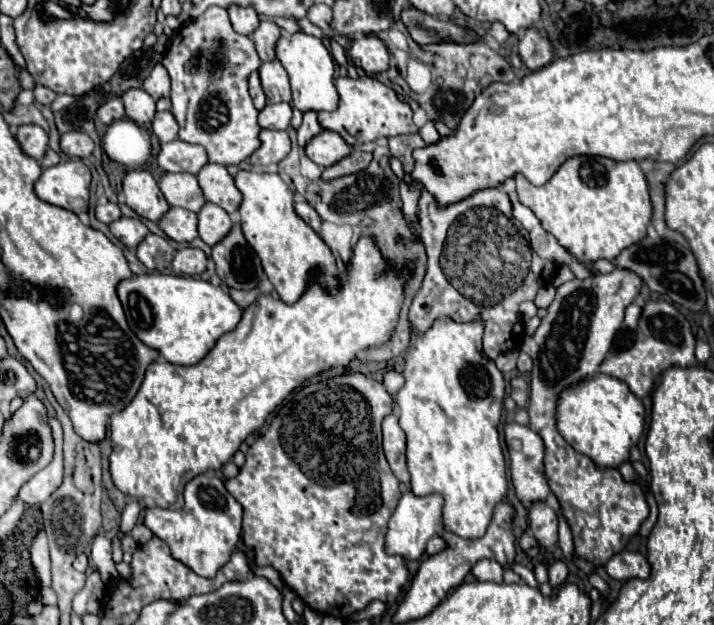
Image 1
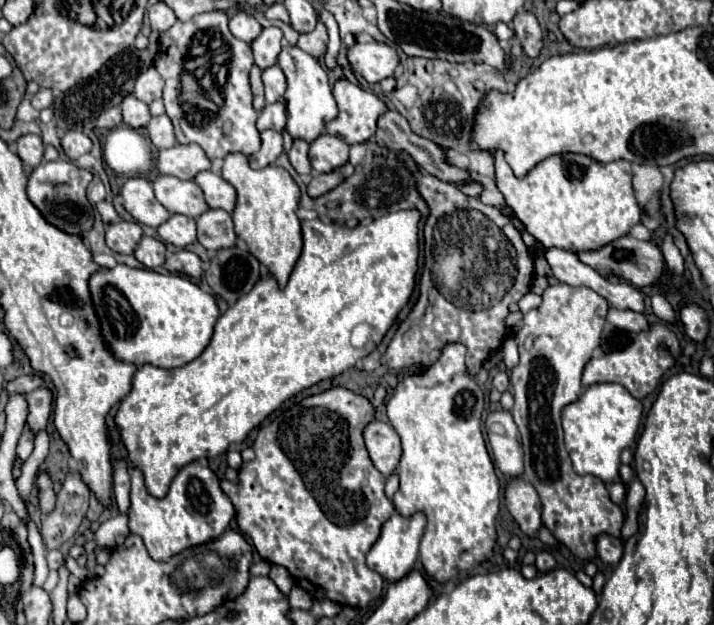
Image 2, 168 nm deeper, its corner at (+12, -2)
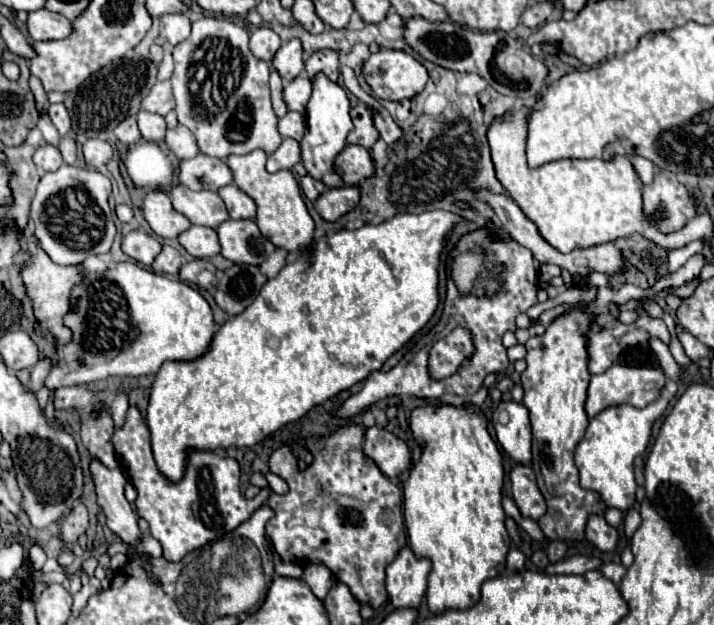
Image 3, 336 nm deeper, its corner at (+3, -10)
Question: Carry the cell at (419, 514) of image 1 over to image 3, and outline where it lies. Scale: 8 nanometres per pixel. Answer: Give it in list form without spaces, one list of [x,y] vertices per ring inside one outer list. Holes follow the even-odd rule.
[[[405,547],[397,559],[387,567],[385,587],[389,601],[395,609],[419,607],[427,589],[427,577],[431,571],[429,559],[417,559],[409,547]]]

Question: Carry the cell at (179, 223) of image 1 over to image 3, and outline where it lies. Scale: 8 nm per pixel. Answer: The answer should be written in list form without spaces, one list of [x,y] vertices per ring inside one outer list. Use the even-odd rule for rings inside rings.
[[[189,227],[187,231],[183,231],[179,235],[179,243],[193,255],[199,259],[209,259],[215,257],[221,247],[219,247],[219,239],[217,239],[217,231],[209,229],[209,227]]]

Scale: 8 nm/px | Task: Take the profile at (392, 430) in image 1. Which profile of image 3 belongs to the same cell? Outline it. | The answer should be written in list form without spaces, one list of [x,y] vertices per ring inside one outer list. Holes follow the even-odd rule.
[[[375,425],[367,427],[367,431],[365,431],[363,453],[369,459],[373,459],[377,463],[377,467],[389,479],[397,479],[411,465],[411,451],[405,445],[405,441],[397,439],[395,435],[387,433]]]

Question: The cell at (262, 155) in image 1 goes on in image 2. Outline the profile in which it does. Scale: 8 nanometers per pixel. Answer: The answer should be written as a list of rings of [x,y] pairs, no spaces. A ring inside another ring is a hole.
[[[272,129],[262,131],[260,139],[262,139],[260,151],[256,151],[254,155],[248,157],[252,169],[262,169],[262,167],[272,165],[282,153],[282,135],[278,131],[272,131]]]

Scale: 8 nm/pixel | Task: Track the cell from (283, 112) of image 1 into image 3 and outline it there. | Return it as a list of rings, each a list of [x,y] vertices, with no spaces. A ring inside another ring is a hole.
[[[289,111],[283,119],[279,119],[279,133],[301,141],[305,135],[305,115],[299,111]]]

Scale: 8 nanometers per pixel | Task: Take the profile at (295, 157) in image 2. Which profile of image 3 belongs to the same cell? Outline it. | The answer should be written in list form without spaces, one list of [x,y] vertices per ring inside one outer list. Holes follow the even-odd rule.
[[[305,175],[305,177],[301,177],[301,189],[303,189],[305,197],[315,203],[315,199],[325,191],[325,185],[321,181],[313,179],[311,175]]]

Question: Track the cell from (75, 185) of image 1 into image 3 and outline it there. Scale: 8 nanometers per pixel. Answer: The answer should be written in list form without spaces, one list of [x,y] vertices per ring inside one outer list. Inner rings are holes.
[[[61,165],[57,171],[45,173],[37,185],[31,203],[33,235],[41,249],[57,265],[83,265],[91,255],[103,255],[111,249],[115,223],[109,209],[111,181],[93,169]]]

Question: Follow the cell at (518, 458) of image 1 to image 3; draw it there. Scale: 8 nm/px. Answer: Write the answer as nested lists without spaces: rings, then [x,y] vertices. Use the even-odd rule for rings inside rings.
[[[501,401],[493,412],[496,440],[515,463],[531,463],[531,423],[523,403]]]

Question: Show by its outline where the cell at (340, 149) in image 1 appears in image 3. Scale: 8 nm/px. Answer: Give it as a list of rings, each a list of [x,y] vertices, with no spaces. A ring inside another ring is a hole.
[[[347,145],[335,159],[335,171],[349,185],[359,185],[363,179],[375,175],[375,163],[369,149],[361,145]]]

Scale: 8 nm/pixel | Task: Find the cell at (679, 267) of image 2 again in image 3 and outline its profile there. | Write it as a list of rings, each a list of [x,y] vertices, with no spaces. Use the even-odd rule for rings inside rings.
[[[629,155],[629,159],[631,159],[631,163],[633,163],[635,173],[637,173],[639,179],[643,181],[643,185],[645,185],[645,183],[651,183],[651,181],[653,181],[655,165],[649,163],[649,159],[641,159],[641,157],[637,157],[637,155]]]

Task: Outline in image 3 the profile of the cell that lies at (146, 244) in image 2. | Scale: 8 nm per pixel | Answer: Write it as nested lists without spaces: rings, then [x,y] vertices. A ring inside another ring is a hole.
[[[169,245],[163,247],[163,251],[157,255],[157,259],[153,261],[153,271],[155,273],[163,273],[163,275],[177,275],[181,269],[181,253]]]

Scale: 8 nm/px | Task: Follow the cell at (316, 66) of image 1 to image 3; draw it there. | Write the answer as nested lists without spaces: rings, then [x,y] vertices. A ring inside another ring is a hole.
[[[319,73],[313,79],[313,95],[309,99],[305,115],[307,115],[307,133],[301,139],[301,157],[307,173],[315,179],[321,179],[325,187],[343,187],[343,179],[335,173],[333,163],[335,157],[347,145],[345,139],[353,129],[353,121],[349,117],[349,99],[345,91],[337,83],[331,83],[323,73]]]

